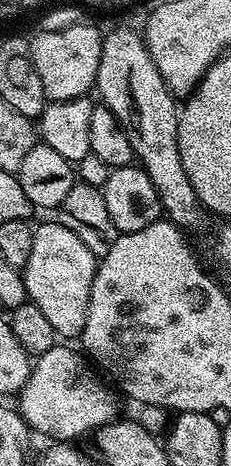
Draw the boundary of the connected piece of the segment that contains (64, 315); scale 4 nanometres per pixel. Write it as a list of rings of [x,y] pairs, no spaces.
[[[48,219],[34,228],[34,244],[30,259],[26,259],[24,282],[28,292],[28,301],[46,315],[50,327],[61,337],[79,338],[82,327],[86,327],[86,311],[90,303],[90,287],[98,259],[67,227],[62,227],[54,219]]]

